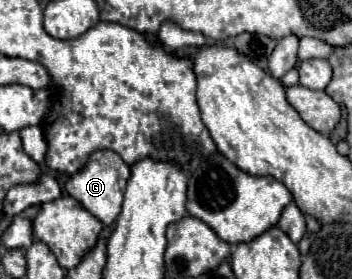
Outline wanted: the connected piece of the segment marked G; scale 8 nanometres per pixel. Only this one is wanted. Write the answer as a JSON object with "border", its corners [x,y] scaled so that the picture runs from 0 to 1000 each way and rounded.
{"border":[[[281,534],[253,556],[253,577],[236,606],[196,627],[185,649],[185,685],[219,713],[259,771],[270,771],[293,806],[321,806],[332,771],[344,763],[344,720],[355,692],[355,656],[366,642],[366,591],[321,541]]]}

